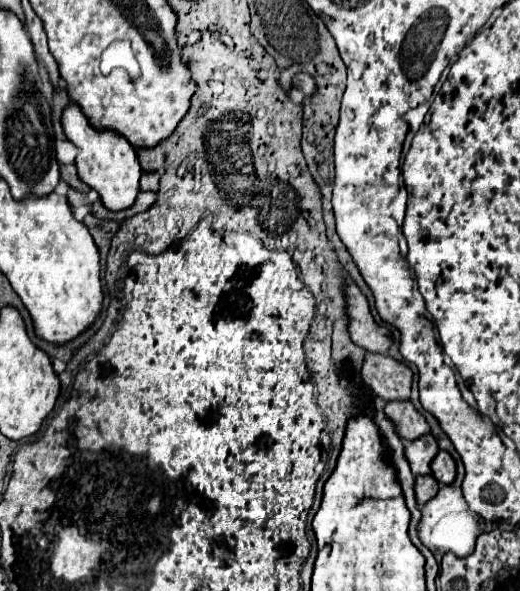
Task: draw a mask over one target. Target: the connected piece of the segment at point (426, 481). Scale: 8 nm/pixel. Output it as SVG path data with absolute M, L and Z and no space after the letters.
M431 475L415 477L415 497L417 497L419 507L425 505L429 499L433 499L433 495L437 495L437 491L439 491L439 483Z

